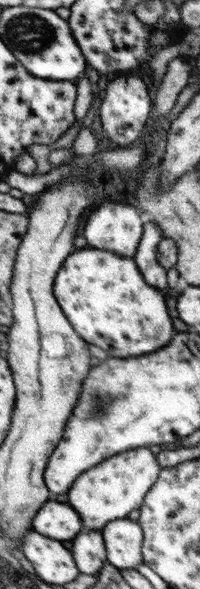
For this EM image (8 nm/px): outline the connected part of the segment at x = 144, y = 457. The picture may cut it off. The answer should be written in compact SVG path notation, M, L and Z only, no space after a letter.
M149 447L122 451L78 476L67 495L70 506L80 514L84 528L101 530L110 521L126 519L132 510L142 506L146 493L160 474L161 466L156 460L156 451Z

